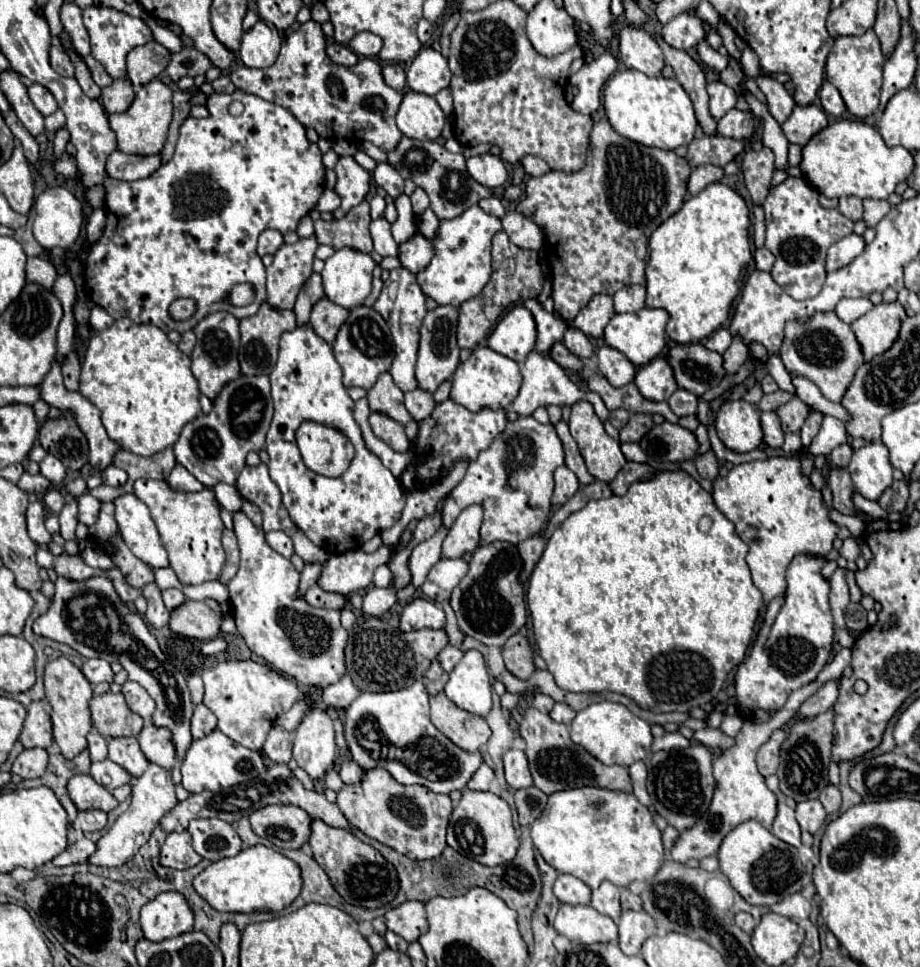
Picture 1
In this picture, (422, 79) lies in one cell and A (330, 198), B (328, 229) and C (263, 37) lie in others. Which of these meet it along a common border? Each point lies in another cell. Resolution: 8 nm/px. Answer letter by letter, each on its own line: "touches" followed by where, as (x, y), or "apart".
A: apart
B: apart
C: apart

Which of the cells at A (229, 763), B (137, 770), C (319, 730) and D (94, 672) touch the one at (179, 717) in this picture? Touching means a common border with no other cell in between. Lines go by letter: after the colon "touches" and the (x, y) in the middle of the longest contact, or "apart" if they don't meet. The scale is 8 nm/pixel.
A: touches (186, 751)
B: apart
C: apart
D: touches (100, 658)

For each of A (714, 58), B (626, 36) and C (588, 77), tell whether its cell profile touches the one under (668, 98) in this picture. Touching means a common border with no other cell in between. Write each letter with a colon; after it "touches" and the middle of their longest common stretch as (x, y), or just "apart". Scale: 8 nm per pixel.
A: apart
B: touches (641, 72)
C: touches (605, 85)

